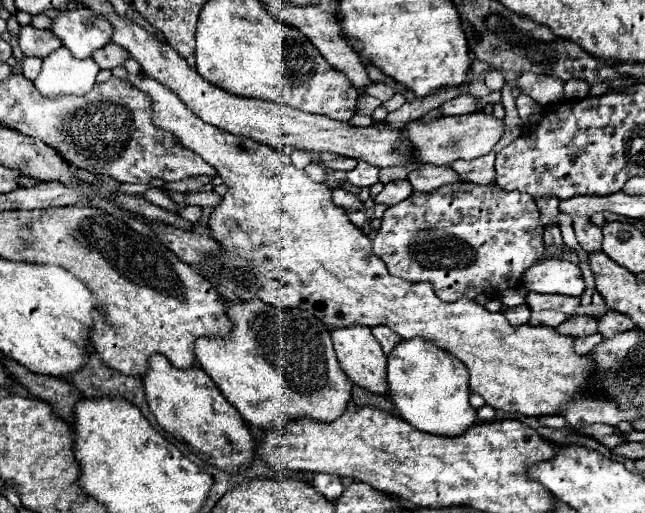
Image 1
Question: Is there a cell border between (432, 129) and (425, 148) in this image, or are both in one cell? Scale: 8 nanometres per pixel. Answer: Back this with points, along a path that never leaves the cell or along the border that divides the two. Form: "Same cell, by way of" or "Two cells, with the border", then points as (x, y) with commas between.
Same cell, by way of (432, 146)

